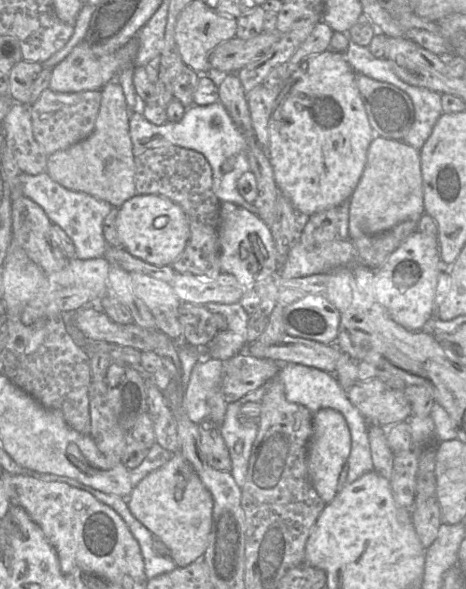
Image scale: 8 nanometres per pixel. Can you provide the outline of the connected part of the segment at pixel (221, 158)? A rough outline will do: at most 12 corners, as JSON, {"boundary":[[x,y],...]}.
{"boundary":[[220,101],[162,125],[131,109],[135,156],[165,145],[201,153],[219,200],[257,214],[237,189],[247,142]]}

